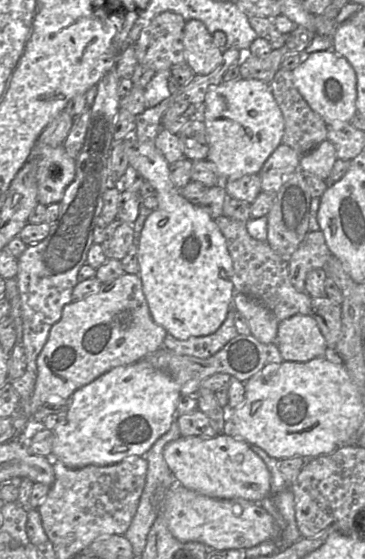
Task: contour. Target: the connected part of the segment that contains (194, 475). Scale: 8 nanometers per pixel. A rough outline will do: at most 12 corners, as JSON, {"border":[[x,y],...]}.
{"border":[[181,436],[163,456],[201,495],[259,502],[271,475],[242,438]]}

